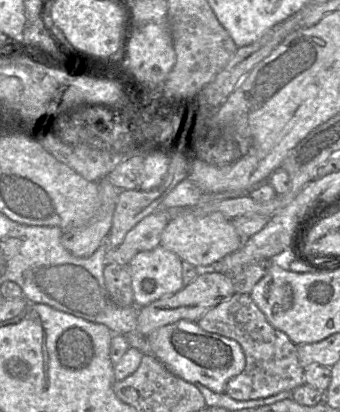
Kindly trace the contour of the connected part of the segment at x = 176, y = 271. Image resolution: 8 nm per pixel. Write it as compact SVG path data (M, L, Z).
M162 245L137 253L128 266L134 304L139 308L171 296L185 286L182 278L182 260Z

